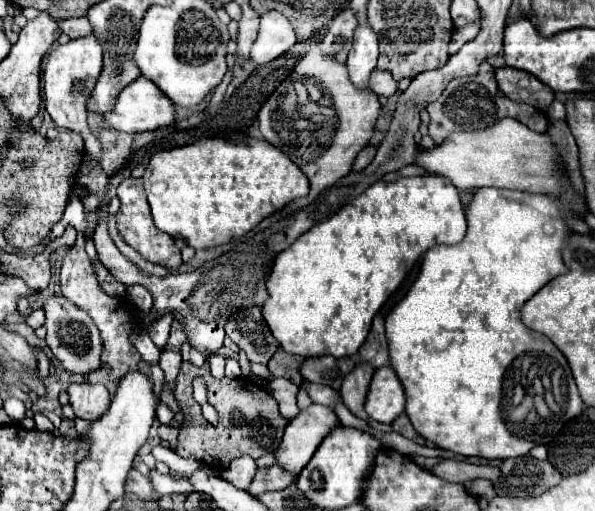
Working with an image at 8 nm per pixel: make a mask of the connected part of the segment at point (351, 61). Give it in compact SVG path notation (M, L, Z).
M362 22L354 30L354 44L346 62L354 86L362 88L368 84L368 76L376 68L376 60L378 60L378 36L368 26L368 22Z

